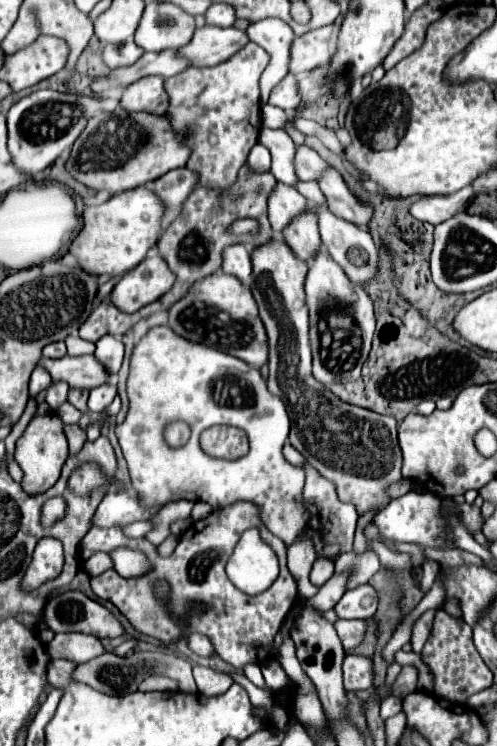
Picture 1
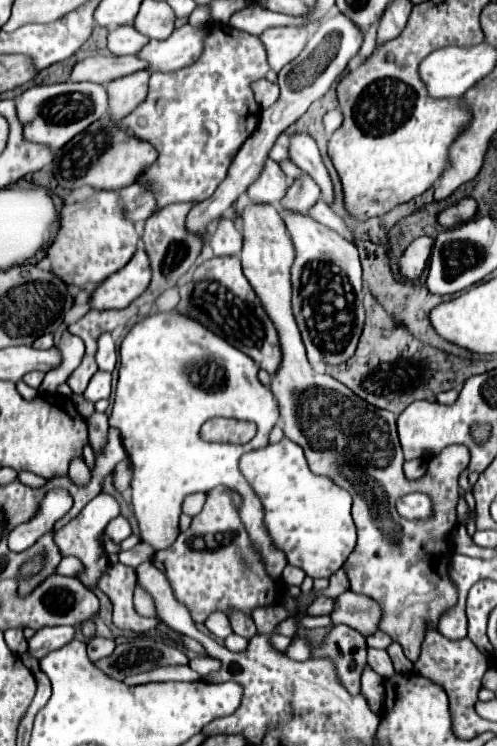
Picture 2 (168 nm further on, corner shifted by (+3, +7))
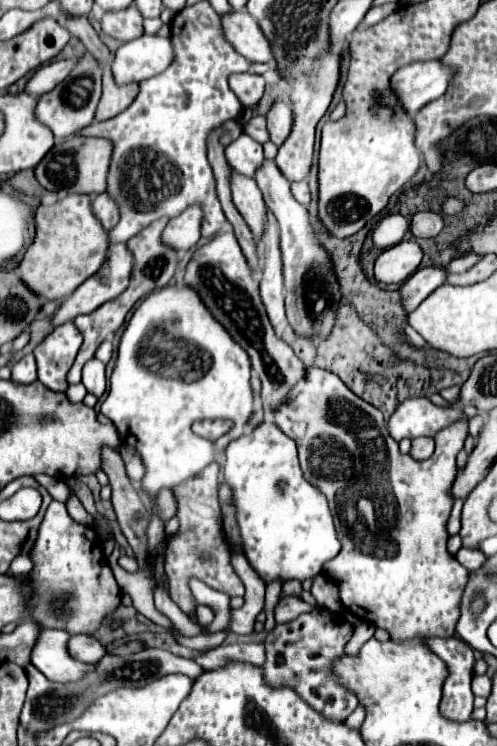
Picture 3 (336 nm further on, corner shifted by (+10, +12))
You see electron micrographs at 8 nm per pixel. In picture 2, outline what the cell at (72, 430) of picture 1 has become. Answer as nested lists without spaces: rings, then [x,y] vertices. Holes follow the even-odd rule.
[[[75,457],[69,465],[69,477],[77,485],[85,485],[89,481],[89,467],[85,465],[83,457]]]

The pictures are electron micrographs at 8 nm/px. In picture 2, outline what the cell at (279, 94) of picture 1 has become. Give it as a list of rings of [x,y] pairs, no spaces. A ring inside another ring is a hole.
[[[259,79],[251,87],[253,87],[253,93],[255,93],[257,103],[263,109],[269,107],[269,105],[273,105],[277,101],[277,97],[279,97],[279,85],[277,83],[269,83],[267,79]]]

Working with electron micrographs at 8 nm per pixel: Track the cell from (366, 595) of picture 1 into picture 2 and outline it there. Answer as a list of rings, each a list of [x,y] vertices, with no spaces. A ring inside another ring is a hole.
[[[321,595],[307,607],[307,613],[309,615],[329,615],[333,609],[335,609],[335,599]]]

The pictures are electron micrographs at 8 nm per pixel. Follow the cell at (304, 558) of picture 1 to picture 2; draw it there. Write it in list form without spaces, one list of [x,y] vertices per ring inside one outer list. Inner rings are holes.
[[[287,565],[285,569],[283,569],[283,581],[287,583],[287,585],[301,585],[303,583],[303,579],[305,579],[305,573],[303,573],[303,569],[299,569],[299,567],[295,567],[295,565]]]

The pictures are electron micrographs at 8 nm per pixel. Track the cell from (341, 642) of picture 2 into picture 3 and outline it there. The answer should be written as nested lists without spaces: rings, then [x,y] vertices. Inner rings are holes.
[[[314,608],[312,612],[300,614],[300,618],[286,624],[276,624],[274,630],[264,640],[266,662],[264,678],[272,688],[292,688],[296,694],[314,708],[320,716],[332,722],[344,722],[358,706],[356,696],[338,686],[330,676],[330,664],[344,652],[354,628],[352,624],[336,612],[324,608]]]

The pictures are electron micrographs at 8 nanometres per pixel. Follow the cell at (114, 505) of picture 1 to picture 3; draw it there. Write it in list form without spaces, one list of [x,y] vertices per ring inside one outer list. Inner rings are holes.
[[[52,500],[52,504],[48,506],[44,520],[38,528],[38,536],[36,536],[36,544],[32,548],[32,556],[30,560],[34,562],[32,572],[28,574],[12,574],[8,572],[8,576],[14,576],[16,580],[26,580],[28,584],[32,584],[36,588],[36,600],[32,602],[32,616],[28,616],[32,622],[40,624],[40,628],[58,628],[68,632],[70,636],[74,634],[90,634],[94,636],[102,624],[102,620],[106,616],[110,616],[118,606],[120,606],[120,586],[114,580],[114,574],[108,566],[108,560],[102,554],[102,540],[98,536],[98,532],[94,528],[82,526],[78,522],[74,522],[68,512],[64,502]]]

